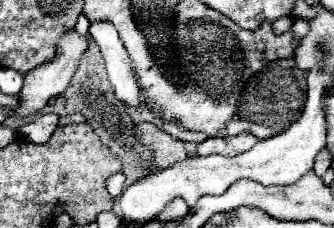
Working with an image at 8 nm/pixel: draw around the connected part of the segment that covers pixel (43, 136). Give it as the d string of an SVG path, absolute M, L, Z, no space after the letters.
M42 115L34 121L24 123L18 129L18 133L30 143L44 143L54 133L56 127L58 127L58 117L56 115Z

